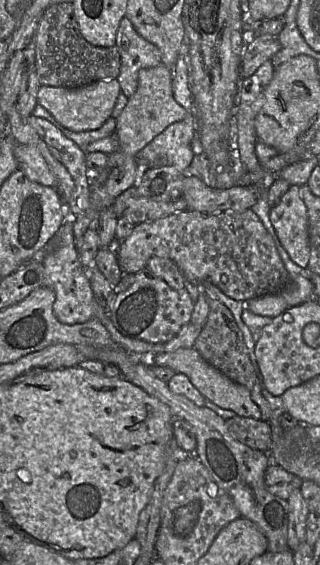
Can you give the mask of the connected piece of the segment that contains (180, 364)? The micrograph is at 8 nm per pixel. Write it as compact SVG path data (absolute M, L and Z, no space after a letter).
M194 347L158 353L154 355L152 360L155 365L170 367L177 373L185 374L205 398L219 407L231 410L241 417L261 419L260 408L252 400L250 391L208 363Z

